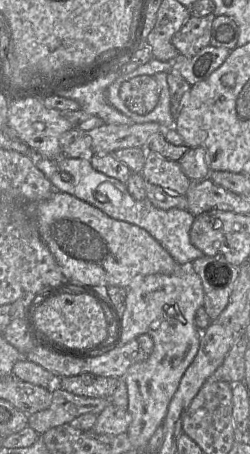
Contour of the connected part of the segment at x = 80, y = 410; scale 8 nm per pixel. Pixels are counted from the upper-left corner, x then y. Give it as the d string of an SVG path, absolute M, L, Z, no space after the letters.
M52 386L52 401L48 408L28 415L28 426L39 435L49 429L69 423L74 418L93 413L99 415L110 403L110 398L79 396L58 386Z

